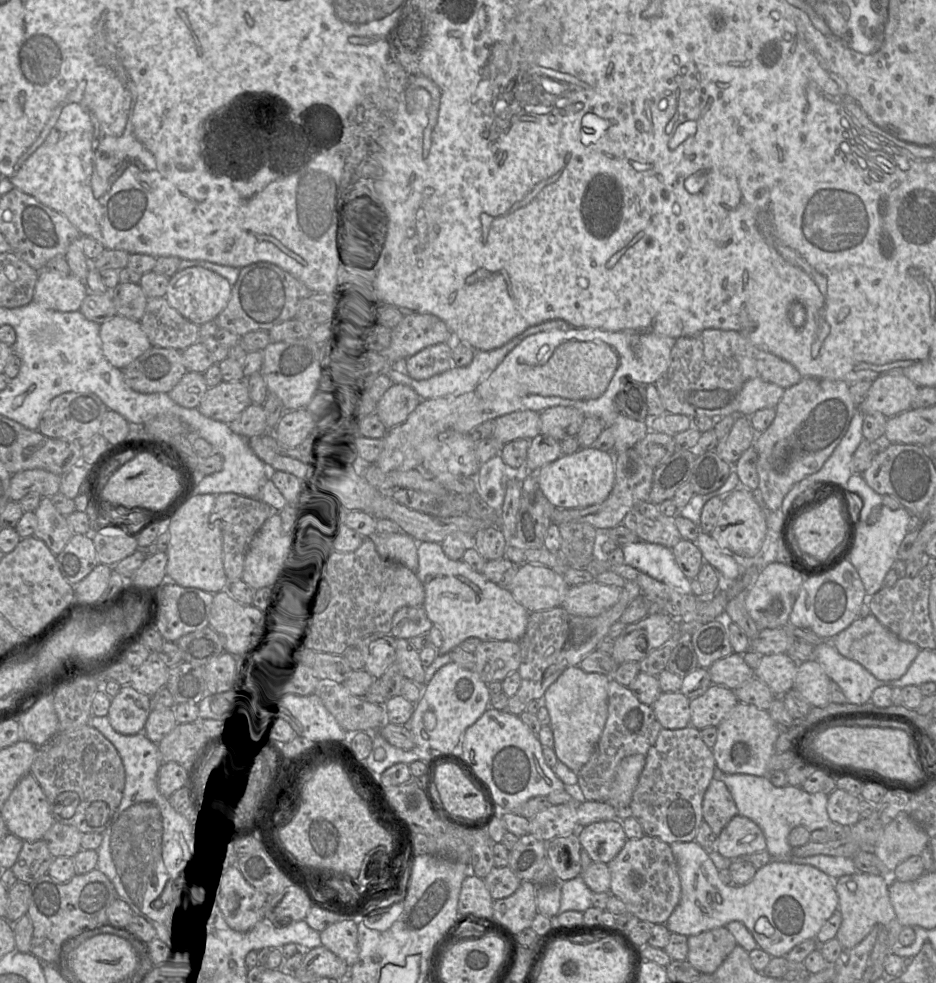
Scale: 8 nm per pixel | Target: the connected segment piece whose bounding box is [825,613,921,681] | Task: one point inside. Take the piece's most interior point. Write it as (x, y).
(866, 641)

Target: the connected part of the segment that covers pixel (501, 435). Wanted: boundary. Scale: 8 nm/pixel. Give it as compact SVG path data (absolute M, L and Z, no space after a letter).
M516 411L495 419L493 437L503 444L517 439L533 439L541 434L540 413Z

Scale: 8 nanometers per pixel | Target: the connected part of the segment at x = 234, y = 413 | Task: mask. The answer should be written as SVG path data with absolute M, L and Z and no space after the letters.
M246 380L222 381L217 386L208 388L197 408L208 418L230 424L250 404Z

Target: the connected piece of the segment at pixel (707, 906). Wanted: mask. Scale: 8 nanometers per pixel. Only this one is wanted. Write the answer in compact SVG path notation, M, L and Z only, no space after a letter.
M696 841L674 842L670 847L677 863L681 886L680 901L665 922L671 933L689 937L738 921L750 931L759 948L771 957L785 957L797 944L808 939L816 939L821 927L838 909L835 880L814 866L772 859L768 864L758 868L748 883L729 886L720 880L719 870L708 852Z

